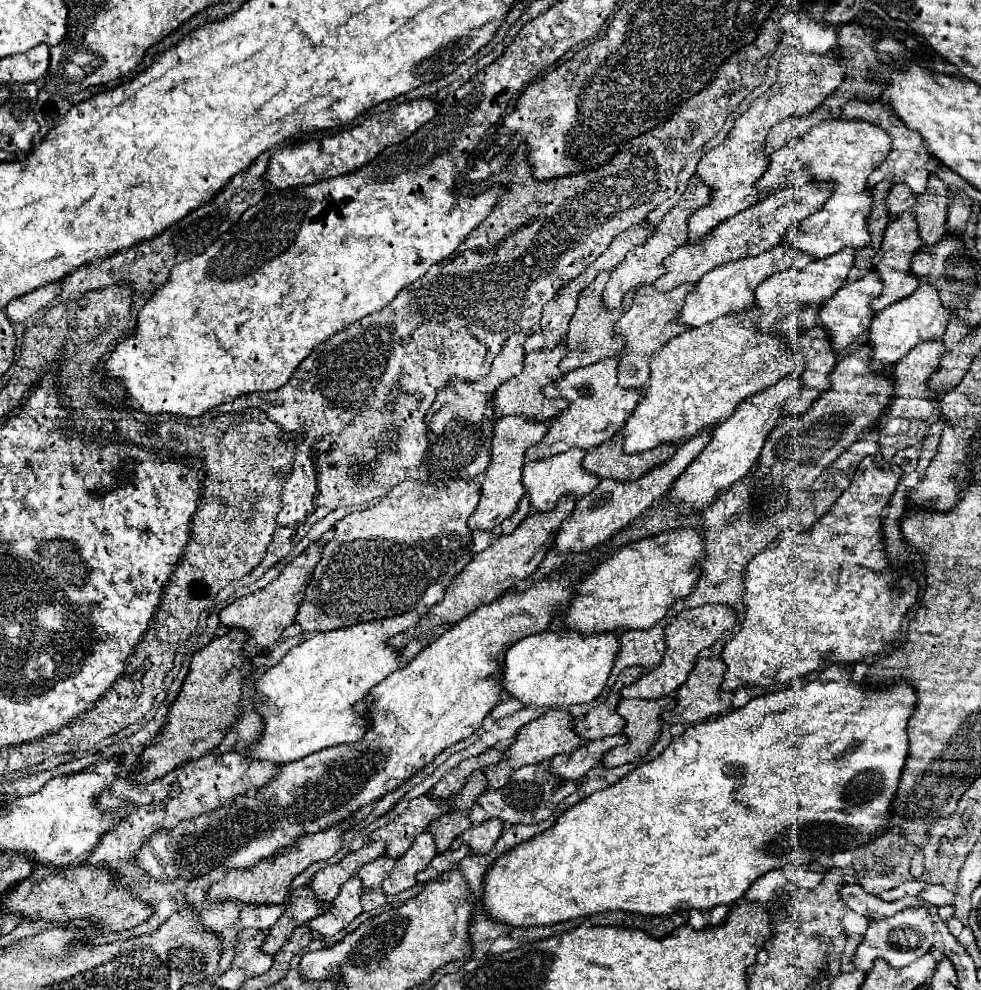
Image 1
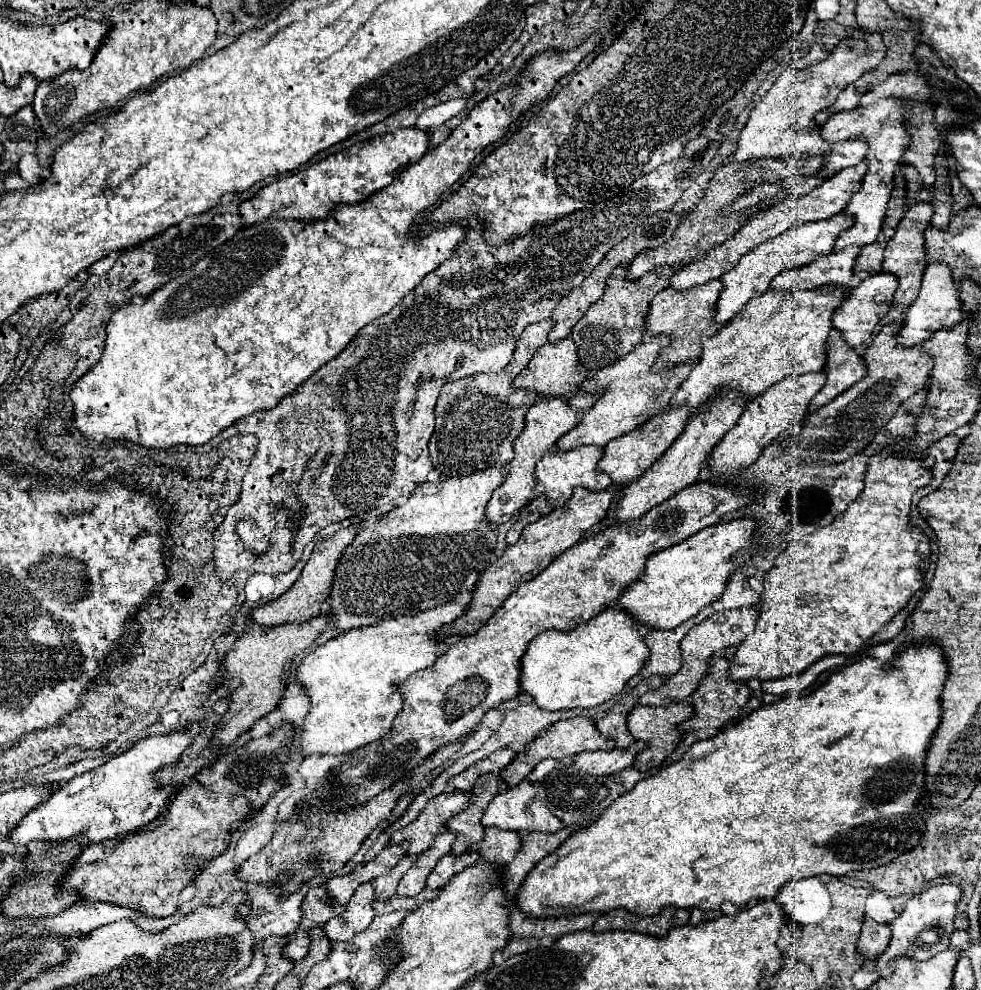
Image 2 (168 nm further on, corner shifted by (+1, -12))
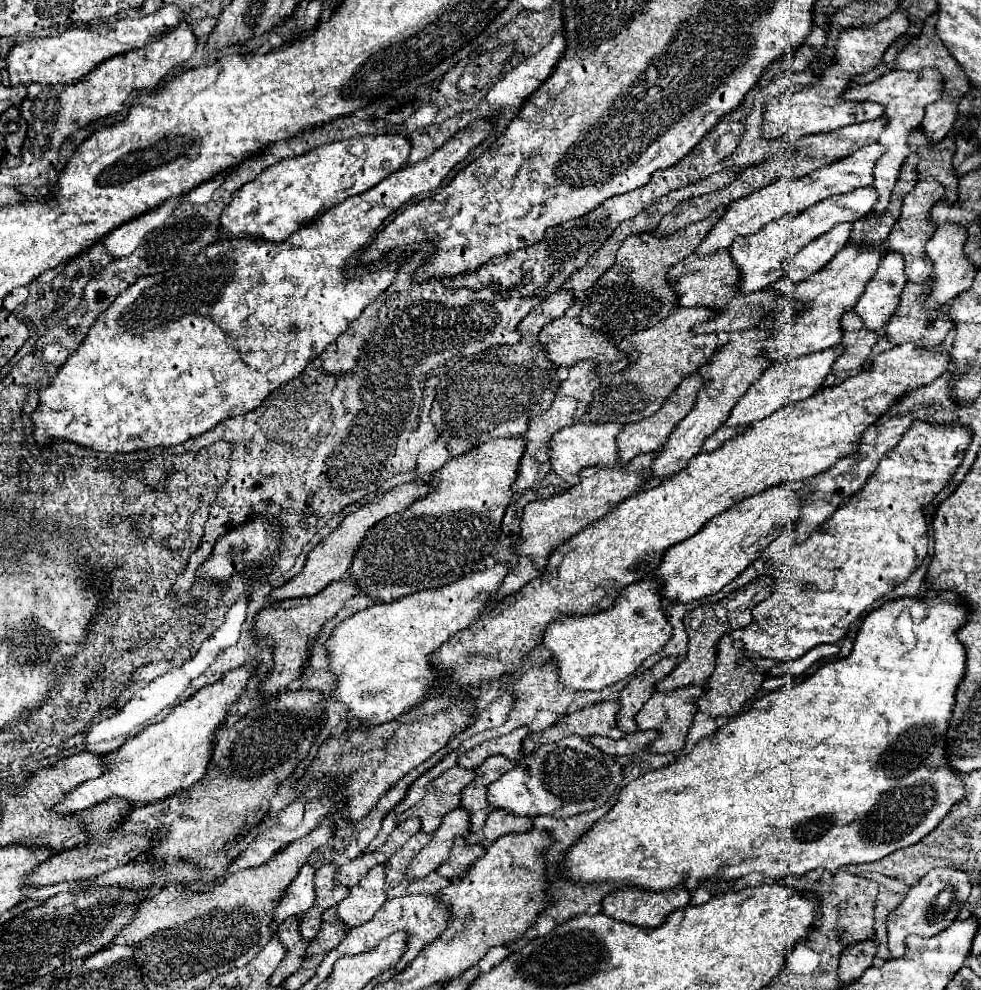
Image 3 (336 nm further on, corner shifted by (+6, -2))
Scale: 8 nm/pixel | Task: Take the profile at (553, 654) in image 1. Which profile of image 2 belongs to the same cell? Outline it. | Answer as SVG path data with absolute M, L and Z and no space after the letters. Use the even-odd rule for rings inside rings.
M616 606L594 616L592 622L570 632L546 630L538 634L522 658L520 688L528 692L540 708L594 708L622 692L626 682L640 672L650 656L638 622Z

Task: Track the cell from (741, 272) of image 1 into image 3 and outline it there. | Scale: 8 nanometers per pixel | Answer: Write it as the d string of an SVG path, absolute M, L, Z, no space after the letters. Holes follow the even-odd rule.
M871 186L857 188L855 192L821 200L813 208L807 208L801 214L781 216L781 218L769 222L767 226L763 226L761 232L753 234L753 236L737 238L737 242L733 242L733 248L729 252L731 252L733 262L739 268L739 290L745 294L763 290L767 284L775 282L781 276L781 264L785 260L789 260L793 254L797 254L811 240L829 232L833 226L843 224L843 222L857 222L857 220L865 218L871 212L875 202L877 202L877 194Z

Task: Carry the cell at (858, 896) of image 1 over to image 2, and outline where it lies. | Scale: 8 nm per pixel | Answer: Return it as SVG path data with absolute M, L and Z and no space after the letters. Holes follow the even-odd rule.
M866 918L862 928L862 938L858 940L858 952L864 960L876 960L886 948L890 940L890 926L876 924L874 920Z

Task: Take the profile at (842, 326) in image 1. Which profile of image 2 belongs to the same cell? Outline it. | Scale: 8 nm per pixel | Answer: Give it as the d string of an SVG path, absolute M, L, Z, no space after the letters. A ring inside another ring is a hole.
M878 272L878 274L870 276L870 278L866 278L864 282L860 282L856 288L852 288L852 292L846 296L844 304L834 312L834 318L832 318L834 328L838 328L844 334L846 342L852 348L864 344L872 336L878 322L888 314L888 310L892 306L892 300L894 300L896 288L898 288L898 278L894 274Z

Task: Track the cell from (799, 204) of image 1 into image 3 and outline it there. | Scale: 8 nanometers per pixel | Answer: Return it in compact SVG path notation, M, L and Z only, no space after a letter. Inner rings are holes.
M869 144L867 148L859 148L857 152L853 152L851 156L845 156L813 174L807 174L803 178L797 180L787 180L781 178L773 184L769 184L769 188L761 188L757 192L753 192L751 196L747 196L745 200L737 200L733 204L733 208L729 208L729 212L725 212L721 216L721 220L711 228L711 232L705 236L705 240L695 248L697 256L711 256L713 252L731 248L731 244L739 238L739 236L751 236L755 232L759 232L765 224L769 224L775 218L781 218L785 214L799 214L803 210L807 210L809 206L831 198L831 196L839 196L839 194L847 194L853 192L857 188L869 186L873 182L873 164L879 160L879 156L885 152L883 146L879 144Z

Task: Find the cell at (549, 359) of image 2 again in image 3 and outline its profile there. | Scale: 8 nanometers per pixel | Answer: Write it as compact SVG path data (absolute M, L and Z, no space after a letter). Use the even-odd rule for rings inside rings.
M563 316L563 318L557 318L557 320L549 322L541 330L541 334L539 334L539 344L541 344L541 348L545 348L551 364L553 366L557 364L557 368L561 368L561 366L563 368L571 368L577 362L593 360L599 378L613 376L614 373L625 368L625 362L629 362L627 356L625 356L625 352L619 352L619 342L613 342L613 338L609 334L603 336L601 332L593 332L591 328L583 326L579 322L579 318L567 318L567 316ZM613 362L615 362L616 370L613 369ZM613 370L615 371L613 372Z

